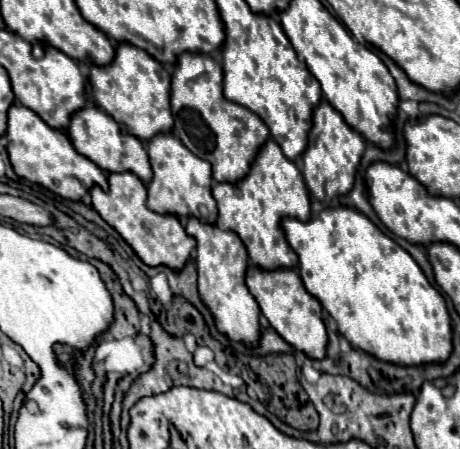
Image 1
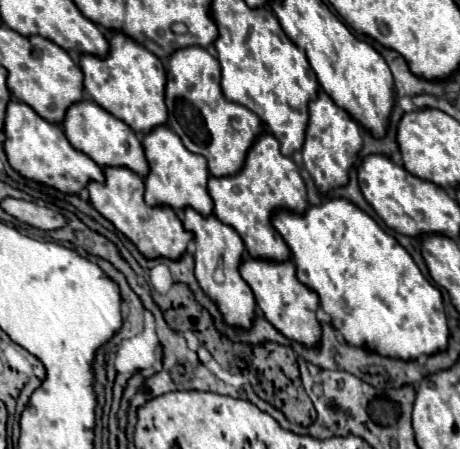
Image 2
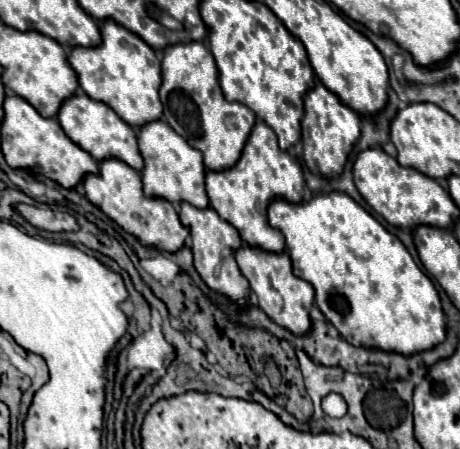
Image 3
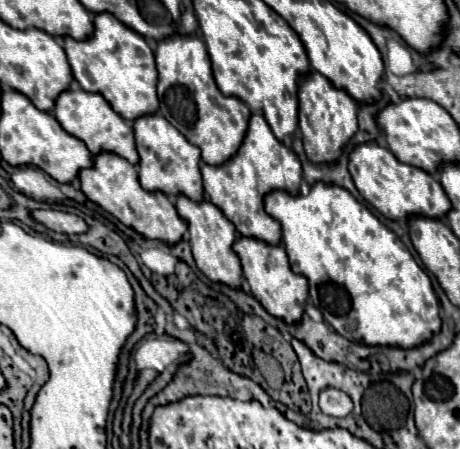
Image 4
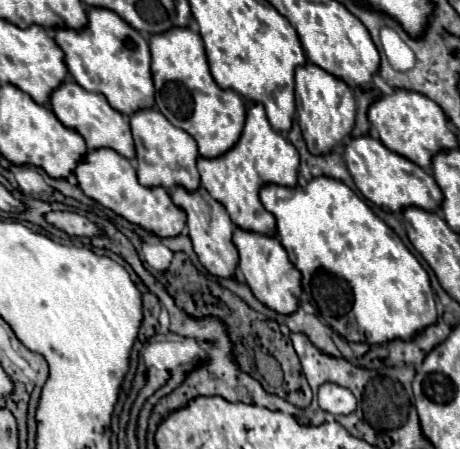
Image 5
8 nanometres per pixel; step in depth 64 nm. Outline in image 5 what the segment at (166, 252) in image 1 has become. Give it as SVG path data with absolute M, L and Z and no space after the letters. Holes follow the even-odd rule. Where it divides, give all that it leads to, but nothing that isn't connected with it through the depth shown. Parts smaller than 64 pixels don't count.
M110 148L92 150L76 166L74 172L76 172L76 178L78 178L78 186L82 188L82 192L88 198L100 202L104 208L116 212L118 216L126 218L128 222L138 224L140 228L148 230L150 234L160 236L160 238L172 238L172 236L178 236L184 230L186 216L180 208L174 206L168 190L142 186L136 178L134 164L128 158L120 156L118 152L114 152Z

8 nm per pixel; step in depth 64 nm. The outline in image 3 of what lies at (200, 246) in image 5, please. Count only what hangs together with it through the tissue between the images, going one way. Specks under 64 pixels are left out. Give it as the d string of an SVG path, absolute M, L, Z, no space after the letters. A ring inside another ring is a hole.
M188 202L180 204L180 220L190 230L194 266L196 266L196 272L200 274L200 278L214 292L226 296L230 302L238 304L240 308L246 308L248 298L250 298L250 286L248 286L248 280L240 274L238 264L234 260L234 252L242 246L242 238L238 234L238 230L232 224L224 222L212 208L200 210Z

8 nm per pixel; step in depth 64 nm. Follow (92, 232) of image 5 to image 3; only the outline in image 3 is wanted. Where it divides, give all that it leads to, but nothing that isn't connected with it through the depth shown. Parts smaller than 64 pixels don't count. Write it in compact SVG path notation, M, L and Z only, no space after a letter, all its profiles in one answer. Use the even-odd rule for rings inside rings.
M16 204L14 210L24 220L28 220L32 226L42 228L42 230L50 230L50 232L78 230L78 224L76 224L74 216L70 216L66 212L54 212L54 210L38 208L38 206L30 206L30 204Z

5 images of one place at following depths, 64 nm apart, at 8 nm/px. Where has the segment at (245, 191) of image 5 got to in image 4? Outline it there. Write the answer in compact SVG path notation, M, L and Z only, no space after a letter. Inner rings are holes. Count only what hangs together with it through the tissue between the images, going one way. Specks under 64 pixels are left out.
M252 114L246 138L238 154L220 166L202 164L202 178L208 200L216 204L220 212L224 212L240 236L256 238L272 246L280 244L280 224L276 224L276 220L264 212L264 196L276 188L284 188L284 192L300 192L302 168L296 154L280 140L276 140L262 114Z

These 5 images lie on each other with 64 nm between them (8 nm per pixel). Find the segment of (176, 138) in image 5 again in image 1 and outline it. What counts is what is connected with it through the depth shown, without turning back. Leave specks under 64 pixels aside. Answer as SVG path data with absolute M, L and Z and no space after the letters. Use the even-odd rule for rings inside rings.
M158 134L148 142L148 156L152 164L154 178L148 184L148 208L160 214L170 214L180 220L188 216L196 216L202 220L200 206L208 208L208 216L204 218L208 224L216 224L218 212L216 202L212 200L212 166L206 160L194 156L176 136Z

